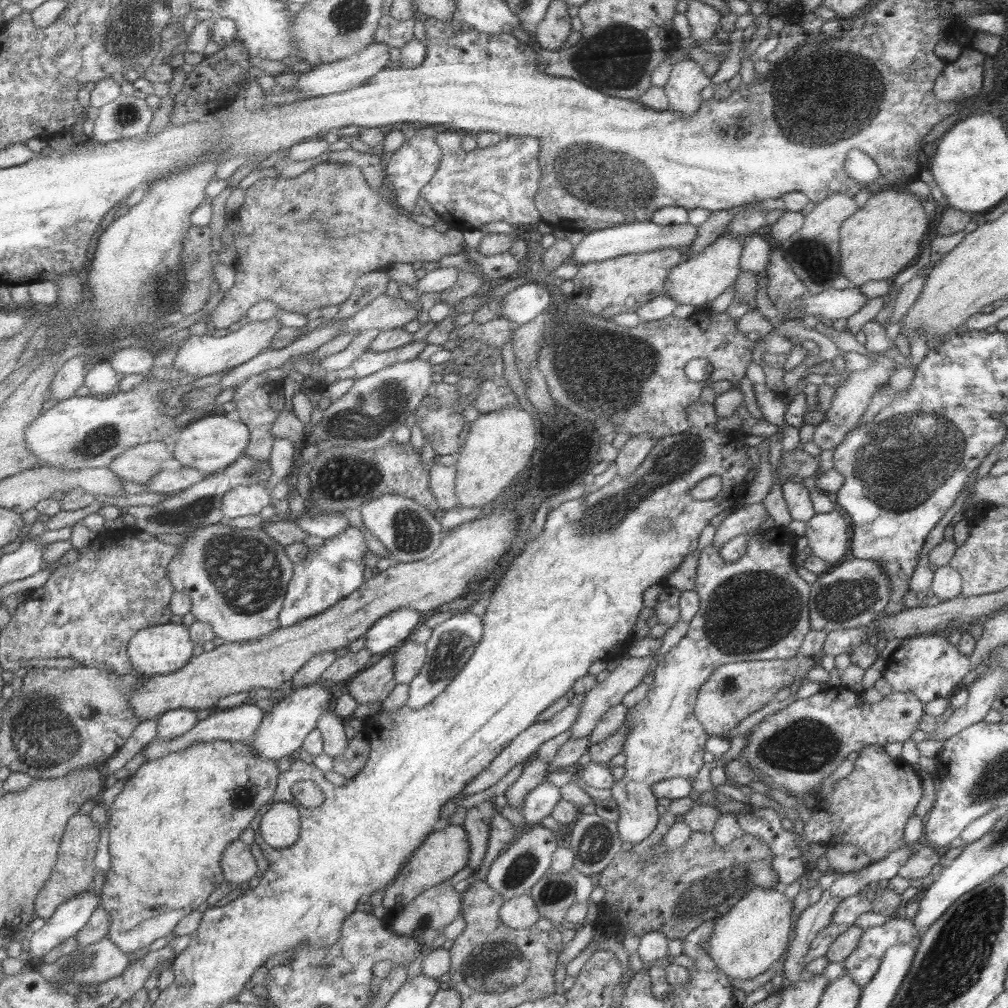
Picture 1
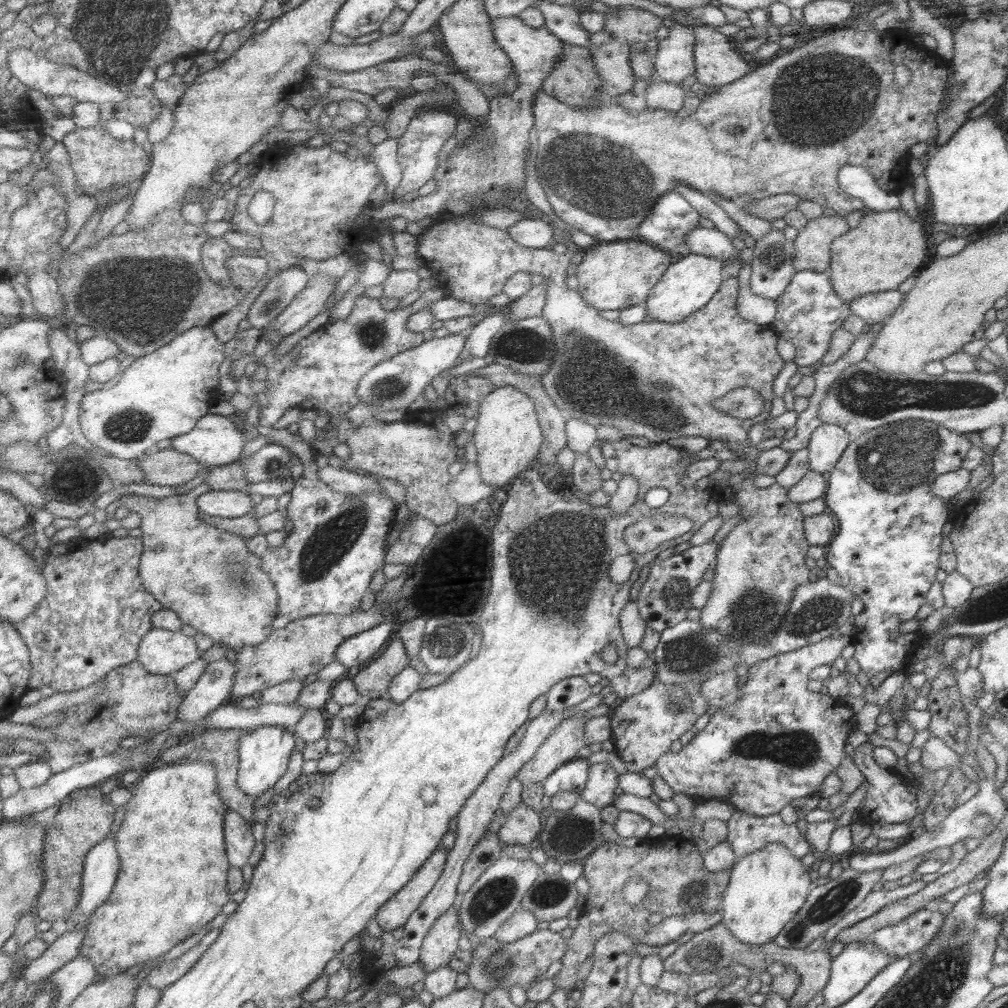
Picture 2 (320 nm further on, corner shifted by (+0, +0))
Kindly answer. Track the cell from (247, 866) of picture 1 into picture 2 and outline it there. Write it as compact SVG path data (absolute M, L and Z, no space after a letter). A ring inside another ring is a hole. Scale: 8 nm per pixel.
M228 809L224 816L224 847L227 850L227 858L231 868L239 868L247 864L247 859L255 845L254 838L251 833L251 827L246 826L245 820L237 812Z

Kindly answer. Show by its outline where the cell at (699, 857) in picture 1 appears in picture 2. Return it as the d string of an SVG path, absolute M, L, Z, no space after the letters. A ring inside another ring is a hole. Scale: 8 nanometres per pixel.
M682 834L644 839L632 848L604 841L582 861L581 866L589 892L573 924L573 932L565 940L566 952L560 959L561 970L550 978L555 989L561 988L567 993L575 989L576 982L587 978L592 968L594 944L601 935L619 931L637 943L660 947L703 932L722 920L721 900L731 867L717 872L705 870L695 846ZM629 878L641 878L649 886L645 899L637 906L629 906L623 899L623 886ZM651 916L659 916L657 924L649 922Z

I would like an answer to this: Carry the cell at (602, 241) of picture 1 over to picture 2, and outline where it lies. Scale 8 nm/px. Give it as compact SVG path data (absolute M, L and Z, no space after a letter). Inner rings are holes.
M698 225L697 228L691 230L684 241L691 253L718 258L722 261L738 253L731 239L715 228L707 229Z

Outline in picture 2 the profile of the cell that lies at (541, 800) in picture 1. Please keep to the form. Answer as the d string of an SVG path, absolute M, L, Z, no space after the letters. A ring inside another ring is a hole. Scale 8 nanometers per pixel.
M577 757L558 766L542 783L544 794L553 796L565 791L579 795L588 779L590 764L587 759Z

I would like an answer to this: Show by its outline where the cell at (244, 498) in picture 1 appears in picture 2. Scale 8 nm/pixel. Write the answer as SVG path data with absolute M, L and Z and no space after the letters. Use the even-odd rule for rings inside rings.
M210 490L199 495L196 500L199 512L210 516L221 518L237 518L250 514L253 510L253 503L248 494L233 490Z

